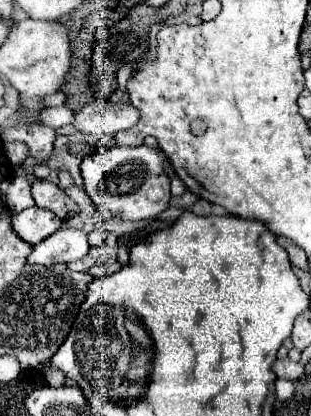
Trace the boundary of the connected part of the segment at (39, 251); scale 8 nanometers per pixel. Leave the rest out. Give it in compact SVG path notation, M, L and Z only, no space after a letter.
M61 227L45 241L37 243L27 257L31 265L51 265L51 263L71 263L85 257L89 251L87 233L71 227Z

